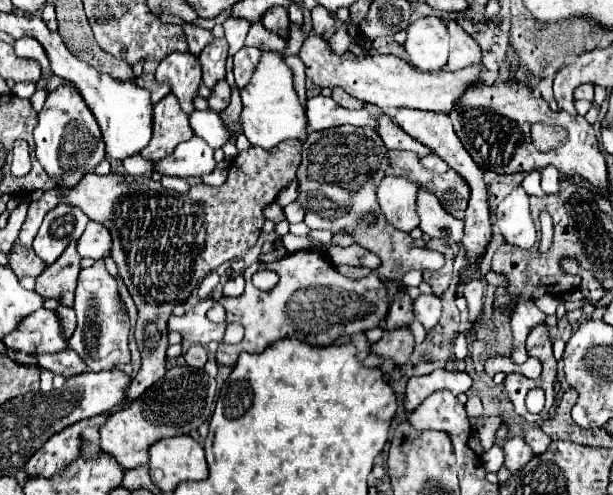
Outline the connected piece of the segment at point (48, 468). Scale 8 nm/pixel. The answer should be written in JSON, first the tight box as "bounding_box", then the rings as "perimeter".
{"bounding_box":[26,415,108,477],"perimeter":[[[96,415],[92,419],[80,421],[76,425],[66,427],[62,433],[54,435],[48,439],[42,449],[38,449],[32,459],[26,463],[26,473],[28,475],[38,475],[38,477],[52,477],[54,473],[62,471],[70,461],[78,457],[78,437],[84,427],[100,427],[106,421],[108,415]]]}

